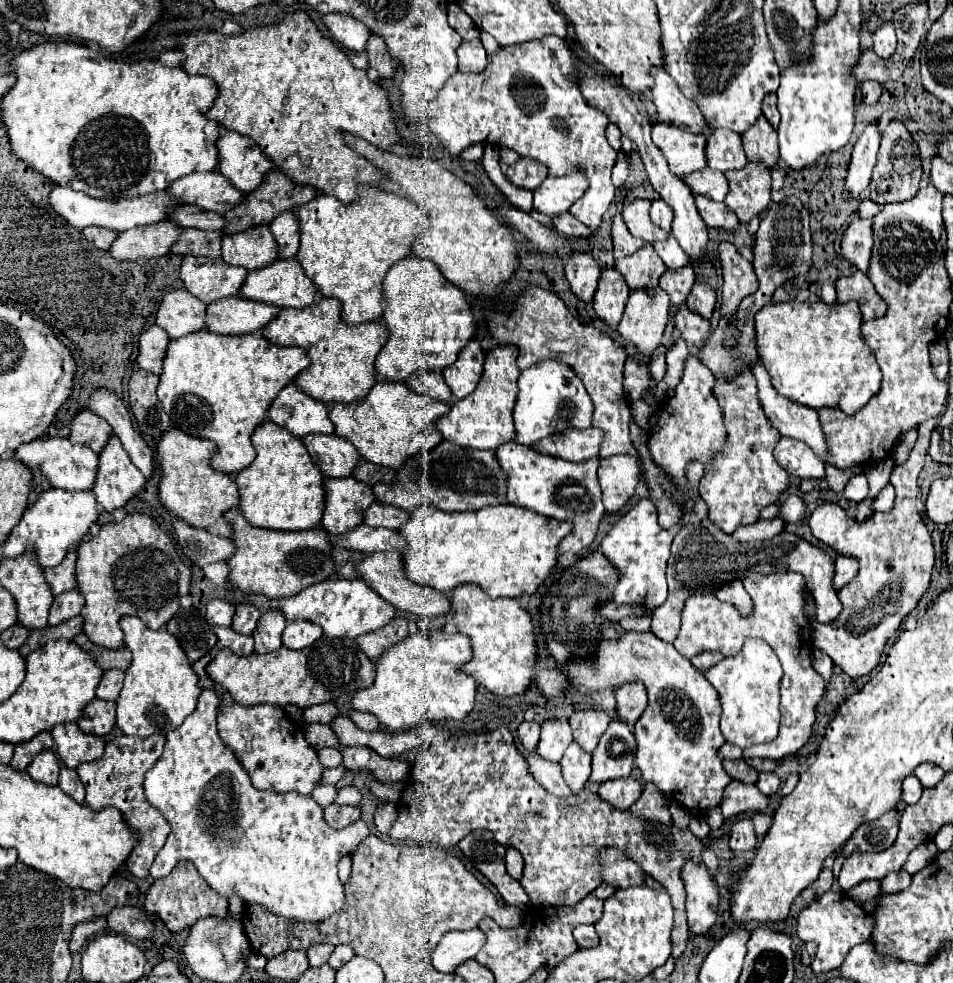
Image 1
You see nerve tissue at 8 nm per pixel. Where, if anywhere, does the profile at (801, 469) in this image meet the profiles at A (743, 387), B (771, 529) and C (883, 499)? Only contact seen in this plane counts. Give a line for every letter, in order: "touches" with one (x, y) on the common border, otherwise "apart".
A: touches (776, 459)
B: apart
C: apart

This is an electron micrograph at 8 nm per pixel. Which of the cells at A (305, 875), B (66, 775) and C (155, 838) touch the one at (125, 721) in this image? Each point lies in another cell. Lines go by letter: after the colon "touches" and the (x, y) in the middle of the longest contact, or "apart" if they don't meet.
A: touches (186, 715)
B: apart
C: touches (143, 736)

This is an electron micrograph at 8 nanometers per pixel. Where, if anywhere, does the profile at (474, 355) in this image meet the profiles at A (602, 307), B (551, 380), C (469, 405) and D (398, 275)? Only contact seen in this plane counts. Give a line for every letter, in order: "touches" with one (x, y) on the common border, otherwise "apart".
A: apart
B: apart
C: touches (479, 378)
D: touches (458, 355)

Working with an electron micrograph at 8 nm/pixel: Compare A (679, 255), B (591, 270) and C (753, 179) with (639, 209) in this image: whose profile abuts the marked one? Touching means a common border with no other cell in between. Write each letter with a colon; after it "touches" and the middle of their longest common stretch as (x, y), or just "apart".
A: touches (660, 240)
B: apart
C: apart

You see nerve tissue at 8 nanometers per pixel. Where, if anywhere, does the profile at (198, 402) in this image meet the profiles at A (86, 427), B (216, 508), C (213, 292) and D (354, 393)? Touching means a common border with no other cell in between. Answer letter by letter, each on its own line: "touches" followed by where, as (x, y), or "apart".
A: apart
B: touches (214, 451)
C: apart
D: touches (289, 345)

